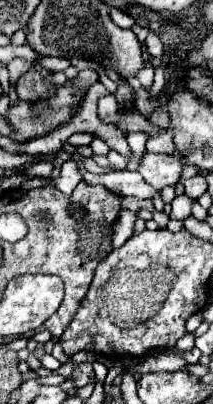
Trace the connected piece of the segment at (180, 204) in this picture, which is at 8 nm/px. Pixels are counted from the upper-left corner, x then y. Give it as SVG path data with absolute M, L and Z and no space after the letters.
M177 195L173 199L173 209L169 213L171 219L185 219L191 215L191 199L187 195Z

